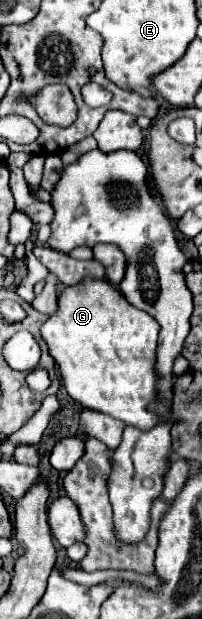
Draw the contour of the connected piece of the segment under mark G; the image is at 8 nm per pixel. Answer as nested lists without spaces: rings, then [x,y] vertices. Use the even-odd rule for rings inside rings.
[[[88,275],[78,285],[66,287],[58,295],[58,309],[40,327],[40,335],[48,345],[50,357],[54,359],[60,371],[68,395],[76,403],[140,429],[150,429],[154,423],[158,423],[158,417],[146,411],[146,405],[154,399],[158,323],[146,311],[140,311],[134,305],[130,305],[124,299],[124,295],[106,279],[96,279]]]

